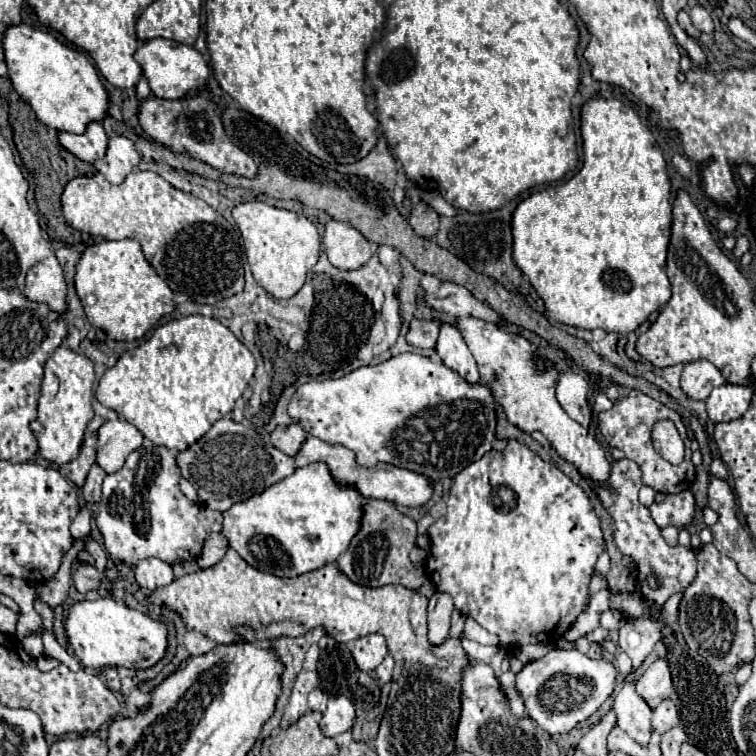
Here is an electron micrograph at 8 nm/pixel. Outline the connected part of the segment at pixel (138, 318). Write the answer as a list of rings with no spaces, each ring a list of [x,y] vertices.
[[[135,239],[101,241],[87,247],[75,269],[75,291],[91,325],[103,329],[115,341],[141,339],[175,307],[173,291],[147,263]]]

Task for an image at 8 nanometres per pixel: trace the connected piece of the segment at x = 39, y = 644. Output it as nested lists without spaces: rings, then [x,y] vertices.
[[[27,637],[27,639],[23,639],[23,647],[35,659],[43,655],[43,641],[41,641],[41,637]]]

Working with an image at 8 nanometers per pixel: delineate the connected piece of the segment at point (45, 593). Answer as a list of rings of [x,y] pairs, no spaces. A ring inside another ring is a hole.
[[[75,541],[73,547],[63,555],[63,561],[61,561],[61,567],[59,571],[55,573],[55,577],[47,579],[43,585],[39,585],[35,589],[37,597],[47,603],[51,609],[55,609],[57,605],[61,605],[67,595],[69,595],[69,585],[71,585],[71,565],[73,565],[73,559],[77,559],[77,553],[85,547],[85,541]]]

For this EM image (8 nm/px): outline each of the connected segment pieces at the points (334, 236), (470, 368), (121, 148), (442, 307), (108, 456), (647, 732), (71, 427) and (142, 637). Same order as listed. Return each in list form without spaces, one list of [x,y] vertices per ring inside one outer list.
[[[335,219],[325,227],[323,245],[329,261],[343,271],[361,269],[373,255],[371,243],[355,227]]]
[[[441,323],[441,333],[437,339],[437,347],[435,347],[437,355],[441,357],[441,361],[449,367],[455,369],[455,373],[459,373],[465,381],[479,381],[479,371],[477,371],[477,363],[467,347],[467,343],[463,341],[461,333],[447,323]]]
[[[117,135],[109,139],[105,157],[97,159],[93,165],[109,183],[119,185],[139,165],[139,161],[141,161],[141,155],[135,151],[133,141]]]
[[[441,283],[437,293],[425,293],[425,303],[451,317],[477,317],[491,323],[499,323],[501,317],[483,301],[477,301],[465,287],[457,283]]]
[[[125,419],[105,421],[97,431],[97,465],[105,473],[115,473],[123,467],[127,455],[139,449],[143,435]]]
[[[627,683],[615,697],[617,725],[639,745],[651,739],[651,707],[635,693],[633,683]]]
[[[57,347],[55,353],[47,359],[45,379],[39,397],[39,411],[31,423],[43,459],[55,465],[65,465],[79,455],[85,427],[93,419],[93,407],[91,407],[93,381],[95,381],[95,373],[91,361],[71,351],[69,347]]]
[[[111,597],[77,601],[65,619],[65,635],[77,659],[89,669],[101,669],[105,665],[131,669],[135,665],[137,669],[147,669],[163,657],[167,647],[167,627],[163,623],[127,607],[125,603],[117,603]]]

